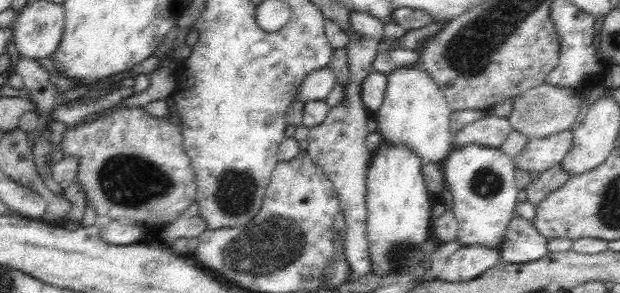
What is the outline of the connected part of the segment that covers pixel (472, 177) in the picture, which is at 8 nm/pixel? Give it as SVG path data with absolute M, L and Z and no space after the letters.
M478 143L454 145L448 155L440 162L446 185L454 202L453 213L459 223L459 238L463 245L482 244L498 248L502 241L506 226L513 214L517 201L518 188L514 184L514 162L501 150Z

